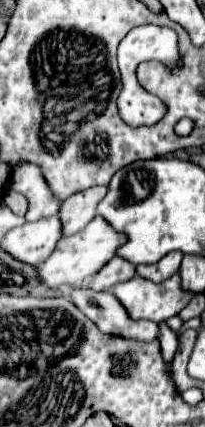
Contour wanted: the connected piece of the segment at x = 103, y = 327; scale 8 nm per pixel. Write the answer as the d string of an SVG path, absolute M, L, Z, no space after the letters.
M88 287L72 291L72 303L104 333L128 339L158 339L158 325L146 319L130 319L126 309L110 291L90 291Z

